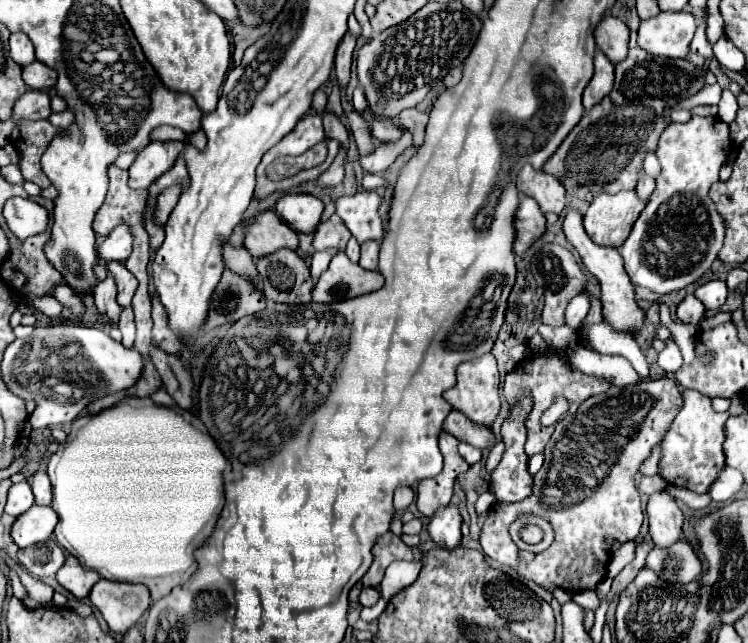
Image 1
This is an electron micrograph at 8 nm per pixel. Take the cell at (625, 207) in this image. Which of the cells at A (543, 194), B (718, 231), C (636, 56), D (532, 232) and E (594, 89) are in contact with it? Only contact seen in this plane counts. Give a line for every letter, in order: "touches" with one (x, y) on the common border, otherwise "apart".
A: apart
B: touches (632, 225)
C: touches (611, 193)
D: apart
E: apart

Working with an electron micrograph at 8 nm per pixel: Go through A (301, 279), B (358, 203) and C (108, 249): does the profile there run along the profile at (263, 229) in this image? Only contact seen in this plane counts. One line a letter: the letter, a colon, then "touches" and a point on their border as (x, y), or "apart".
A: touches (276, 251)
B: apart
C: apart

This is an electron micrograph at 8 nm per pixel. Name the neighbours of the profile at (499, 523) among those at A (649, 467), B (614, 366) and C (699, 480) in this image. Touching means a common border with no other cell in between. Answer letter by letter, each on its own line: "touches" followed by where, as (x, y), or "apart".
A: touches (646, 458)
B: touches (625, 385)
C: touches (673, 417)

